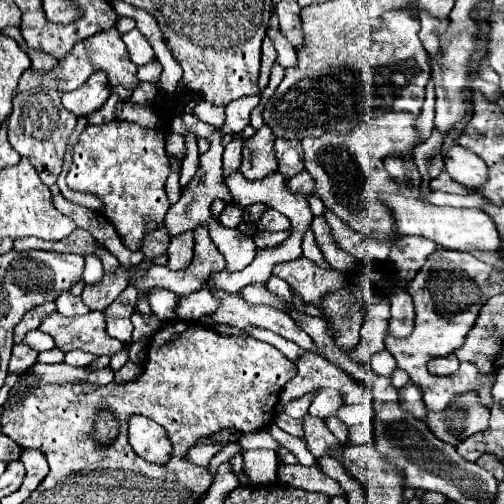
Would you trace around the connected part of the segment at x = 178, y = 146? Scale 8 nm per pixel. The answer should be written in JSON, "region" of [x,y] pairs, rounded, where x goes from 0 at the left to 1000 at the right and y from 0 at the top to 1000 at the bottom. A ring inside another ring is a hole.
{"region":[[[335,264],[331,268],[331,304],[335,312],[347,312],[347,304],[367,308],[367,276],[355,264]]]}

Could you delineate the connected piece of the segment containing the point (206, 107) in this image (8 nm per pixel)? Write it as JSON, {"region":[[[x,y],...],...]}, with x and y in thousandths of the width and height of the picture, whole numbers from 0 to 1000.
{"region":[[[395,200],[391,212],[383,216],[383,228],[395,232],[403,244],[415,244],[427,252],[438,252],[446,244],[446,216],[411,200]]]}

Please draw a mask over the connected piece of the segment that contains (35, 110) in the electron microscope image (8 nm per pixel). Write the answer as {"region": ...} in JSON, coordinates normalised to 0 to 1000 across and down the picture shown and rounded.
{"region":[[[58,177],[26,196],[26,220],[18,228],[18,280],[26,296],[62,319],[89,367],[105,367],[121,343],[125,304],[133,292],[133,272],[145,264],[153,232],[121,208],[121,188],[109,177]]]}

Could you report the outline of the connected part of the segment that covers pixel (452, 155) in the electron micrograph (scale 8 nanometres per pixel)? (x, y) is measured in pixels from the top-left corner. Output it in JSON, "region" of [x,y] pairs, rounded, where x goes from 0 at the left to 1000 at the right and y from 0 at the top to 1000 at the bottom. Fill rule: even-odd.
{"region":[[[899,288],[887,296],[883,312],[883,339],[891,351],[927,375],[946,375],[962,363],[966,351],[966,327],[958,323],[954,312],[946,312],[938,300],[919,296],[911,288]]]}

